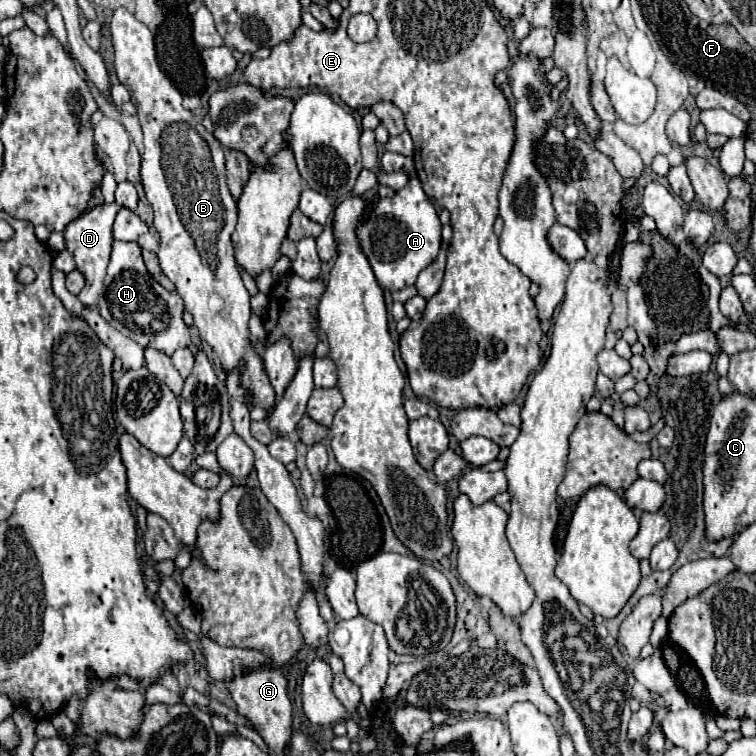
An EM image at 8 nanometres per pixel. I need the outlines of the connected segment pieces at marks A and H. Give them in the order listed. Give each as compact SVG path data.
M413 177L393 197L379 199L373 205L369 217L357 227L357 243L369 259L381 289L397 291L415 283L419 271L437 257L441 247L441 223L437 211L423 193L417 177Z
M113 243L113 253L107 269L103 289L99 293L99 313L101 317L119 329L123 335L131 337L143 347L159 349L165 355L173 355L179 347L191 345L189 327L183 323L183 299L177 293L163 289L145 269L141 245L139 243Z

